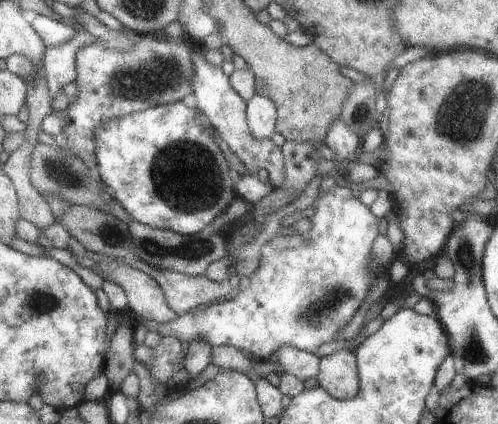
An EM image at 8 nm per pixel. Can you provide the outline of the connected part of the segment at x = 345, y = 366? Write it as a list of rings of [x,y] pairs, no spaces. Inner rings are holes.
[[[343,349],[323,356],[314,378],[316,385],[332,398],[352,398],[358,390],[354,352]]]

